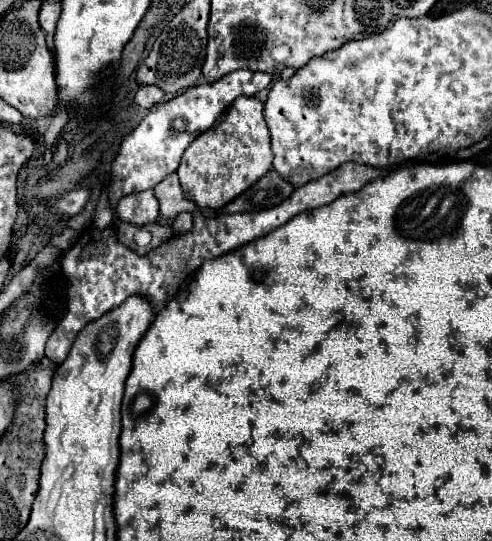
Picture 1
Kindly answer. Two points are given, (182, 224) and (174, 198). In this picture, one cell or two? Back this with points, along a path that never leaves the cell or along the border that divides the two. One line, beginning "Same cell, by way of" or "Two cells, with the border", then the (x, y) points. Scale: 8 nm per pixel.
Two cells, with the border (174, 219), (180, 213), (183, 212), (190, 212), (192, 214)

